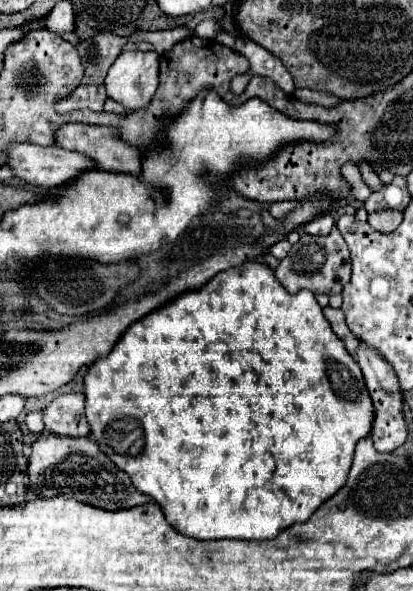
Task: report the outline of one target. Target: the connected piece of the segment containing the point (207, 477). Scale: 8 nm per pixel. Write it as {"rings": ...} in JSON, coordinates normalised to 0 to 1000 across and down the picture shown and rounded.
{"rings":[[[598,442],[579,452],[535,459],[487,489],[453,492],[419,506],[419,513],[404,513],[322,547],[283,577],[274,594],[215,621],[206,635],[206,675],[220,736],[235,743],[249,766],[274,777],[283,790],[312,800],[322,821],[341,834],[375,844],[424,898],[467,912],[666,912],[695,892],[743,882],[835,821],[860,753],[874,743],[898,739],[908,699],[864,611],[797,557],[797,543],[787,543],[763,499],[748,489],[705,499],[661,469],[661,455],[627,442]]]}

